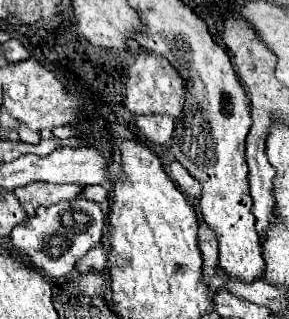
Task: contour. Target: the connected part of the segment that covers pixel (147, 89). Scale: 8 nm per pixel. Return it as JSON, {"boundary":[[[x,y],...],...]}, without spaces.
{"boundary":[[[140,53],[136,61],[130,65],[128,83],[126,83],[126,105],[136,115],[154,115],[164,113],[178,117],[184,103],[184,79],[180,73],[168,63],[168,59],[152,53]]]}

